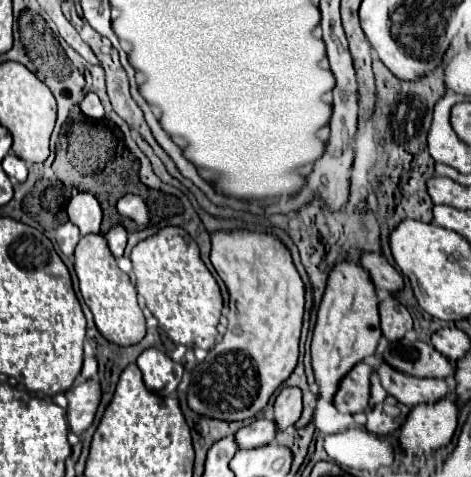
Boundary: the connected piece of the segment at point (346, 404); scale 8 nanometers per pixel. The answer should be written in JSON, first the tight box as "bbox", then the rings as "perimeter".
{"bbox":[333,362,371,414],"perimeter":[[[365,362],[355,364],[347,376],[339,382],[333,404],[343,414],[357,414],[367,408],[369,402],[369,376],[371,368]]]}

